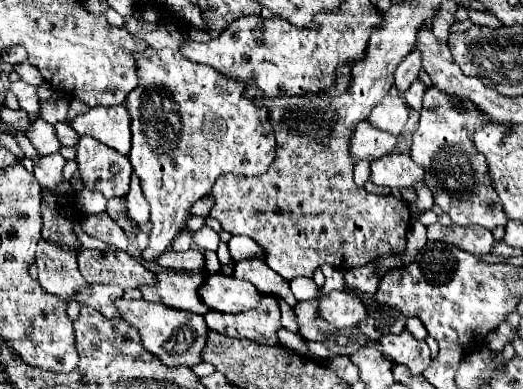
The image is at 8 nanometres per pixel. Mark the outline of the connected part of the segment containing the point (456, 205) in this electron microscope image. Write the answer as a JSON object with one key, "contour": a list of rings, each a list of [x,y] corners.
{"contour":[[[429,87],[423,99],[423,111],[417,125],[417,131],[411,139],[411,157],[417,165],[427,173],[425,185],[431,189],[435,197],[435,205],[443,209],[457,225],[481,225],[487,229],[495,229],[507,223],[507,215],[501,207],[499,195],[491,185],[491,177],[487,171],[485,157],[475,151],[471,143],[471,135],[485,121],[483,113],[469,101],[463,101],[469,109],[467,113],[457,113],[457,109],[449,103],[447,93],[437,87]]]}

